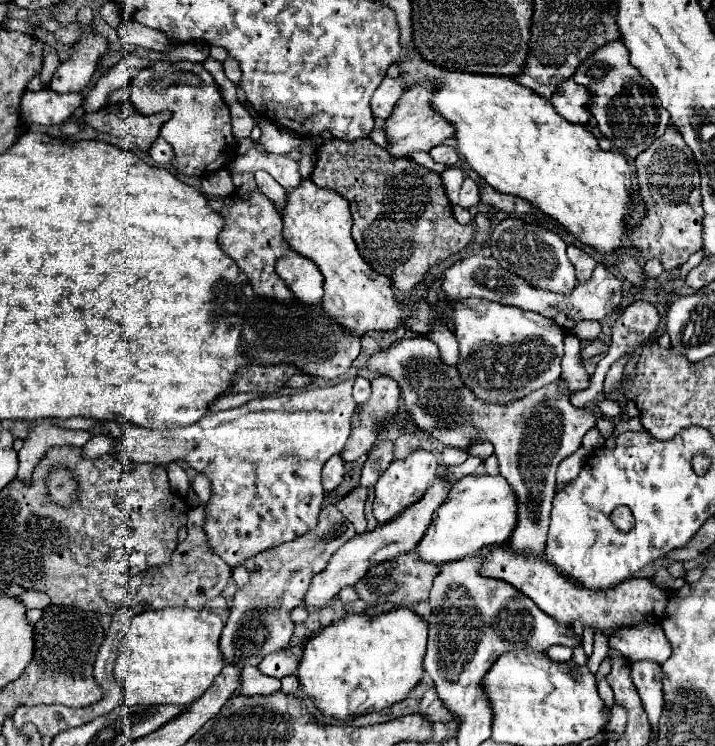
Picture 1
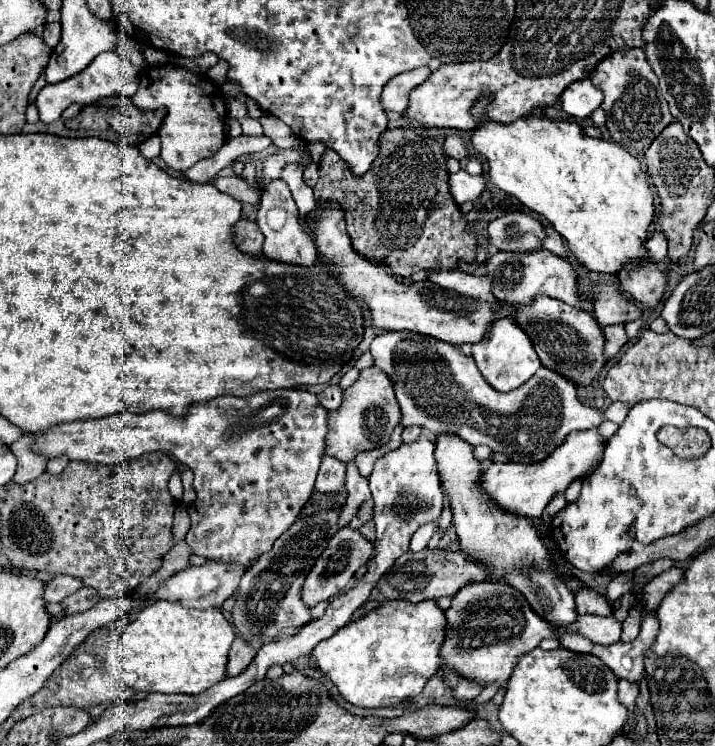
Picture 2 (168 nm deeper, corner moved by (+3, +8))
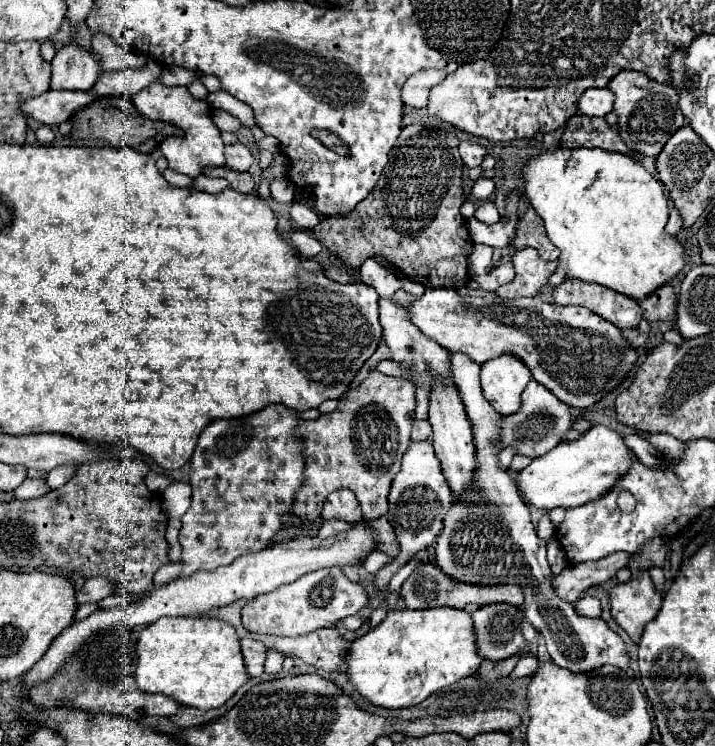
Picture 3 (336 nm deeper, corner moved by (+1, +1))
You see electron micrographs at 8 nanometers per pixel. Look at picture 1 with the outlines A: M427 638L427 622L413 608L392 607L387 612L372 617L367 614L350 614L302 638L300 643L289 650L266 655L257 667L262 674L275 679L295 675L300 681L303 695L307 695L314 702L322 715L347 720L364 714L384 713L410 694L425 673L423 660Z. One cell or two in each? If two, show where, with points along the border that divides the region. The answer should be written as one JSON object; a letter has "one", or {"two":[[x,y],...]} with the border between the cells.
{"A":{"two":[[306,637],[301,647],[300,657],[294,671],[295,674]]}}

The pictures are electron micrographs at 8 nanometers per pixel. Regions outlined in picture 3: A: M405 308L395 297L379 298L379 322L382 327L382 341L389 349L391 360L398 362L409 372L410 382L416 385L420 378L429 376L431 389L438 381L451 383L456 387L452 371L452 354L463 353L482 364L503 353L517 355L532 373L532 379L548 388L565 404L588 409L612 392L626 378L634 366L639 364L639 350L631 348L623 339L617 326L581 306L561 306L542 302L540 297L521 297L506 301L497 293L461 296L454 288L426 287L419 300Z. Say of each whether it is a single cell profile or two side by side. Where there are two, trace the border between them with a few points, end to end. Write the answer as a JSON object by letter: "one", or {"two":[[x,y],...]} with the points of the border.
{"A":{"two":[[406,308],[405,313],[408,319],[427,337],[436,341],[451,354]]}}

